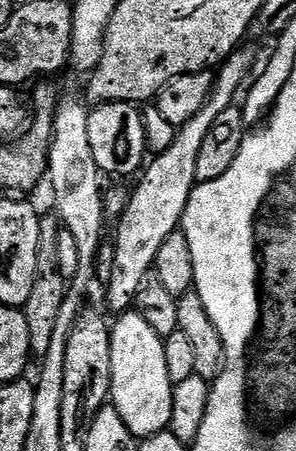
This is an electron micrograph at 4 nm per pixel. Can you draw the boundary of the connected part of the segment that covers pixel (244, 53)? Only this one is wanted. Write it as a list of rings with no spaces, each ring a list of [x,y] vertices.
[[[242,46],[231,53],[225,63],[216,69],[213,89],[203,110],[199,110],[195,118],[177,128],[177,137],[175,142],[171,142],[171,147],[163,150],[163,154],[153,156],[144,165],[136,181],[137,189],[132,189],[127,210],[116,221],[117,240],[112,241],[115,250],[115,270],[111,270],[111,278],[103,292],[103,300],[109,303],[110,313],[113,311],[113,314],[120,314],[133,308],[135,294],[139,291],[142,279],[148,272],[153,271],[155,254],[159,254],[159,246],[163,246],[163,241],[180,229],[187,202],[193,189],[198,185],[195,165],[199,159],[199,150],[203,147],[215,118],[219,118],[223,110],[234,107],[236,100],[233,99],[241,87],[246,87],[245,75],[252,70],[256,60],[256,54],[248,46]]]

